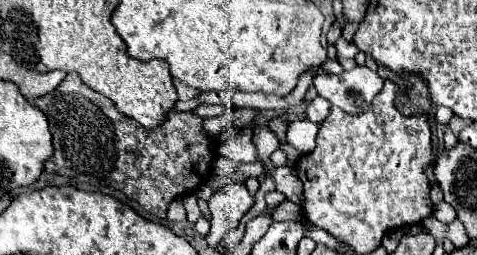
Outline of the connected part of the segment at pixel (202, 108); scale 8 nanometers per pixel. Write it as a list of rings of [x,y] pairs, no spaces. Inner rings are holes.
[[[200,104],[194,108],[196,114],[200,114],[200,118],[208,118],[208,116],[220,116],[226,114],[228,110],[224,106],[216,106],[216,104]]]

